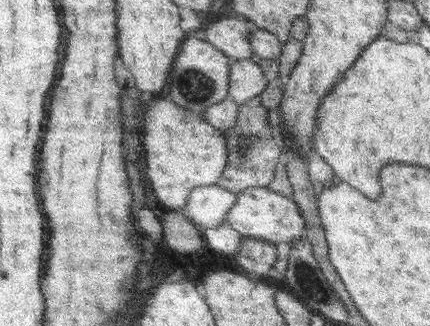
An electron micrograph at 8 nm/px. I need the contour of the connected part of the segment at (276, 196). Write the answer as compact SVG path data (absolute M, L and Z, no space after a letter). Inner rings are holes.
M266 187L247 189L238 195L237 206L230 212L228 225L234 226L245 236L265 239L274 245L288 243L292 247L301 237L307 237L307 219L299 203Z

